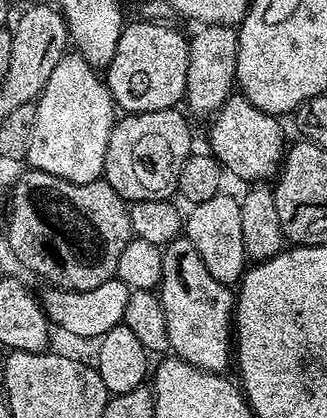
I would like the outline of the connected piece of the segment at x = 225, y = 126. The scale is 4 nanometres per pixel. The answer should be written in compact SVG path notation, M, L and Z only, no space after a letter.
M233 95L222 103L222 107L211 118L208 129L208 145L213 157L240 181L264 183L275 178L280 172L286 156L284 129L273 114L254 107L242 95Z

